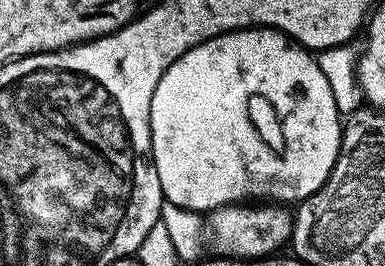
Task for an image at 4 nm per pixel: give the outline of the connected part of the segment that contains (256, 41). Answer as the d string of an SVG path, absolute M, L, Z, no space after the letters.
M246 27L242 31L228 31L225 35L199 43L181 59L174 61L174 65L170 65L170 69L164 71L162 81L158 81L158 89L154 89L150 105L150 125L152 159L157 167L165 200L197 213L211 213L217 207L236 205L248 200L275 201L280 205L296 205L307 201L330 177L336 158L340 155L342 116L334 105L334 93L330 93L330 84L327 83L322 69L318 69L316 55L284 32L277 31L275 27Z

